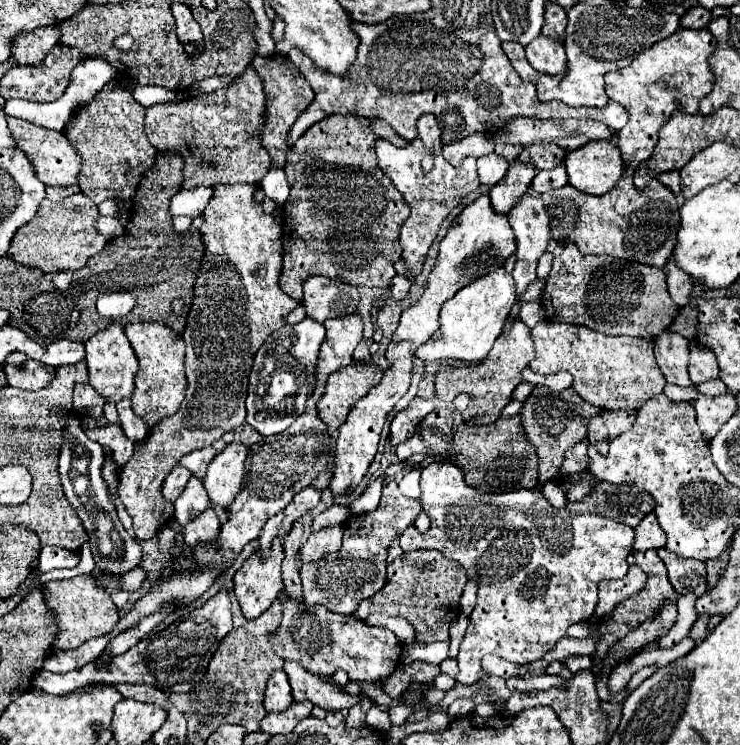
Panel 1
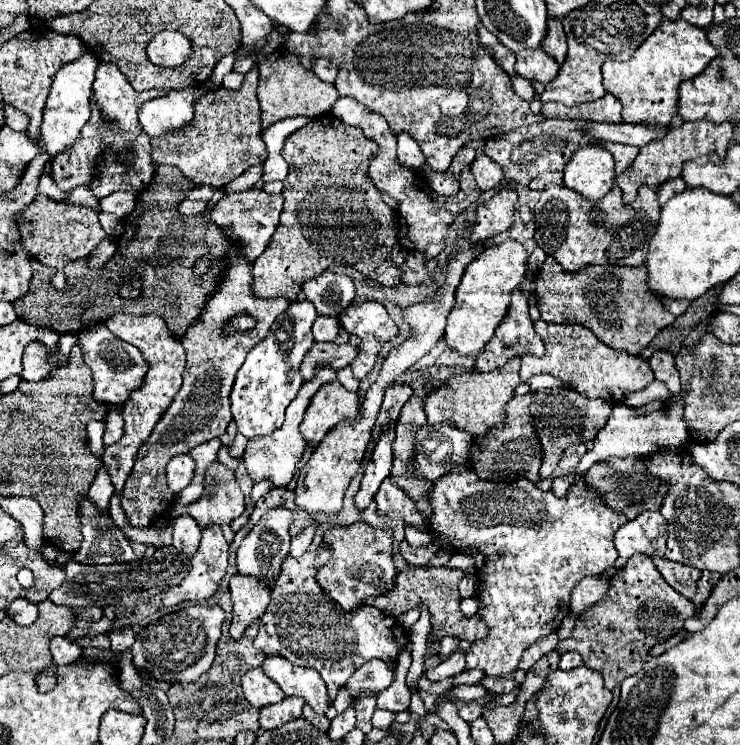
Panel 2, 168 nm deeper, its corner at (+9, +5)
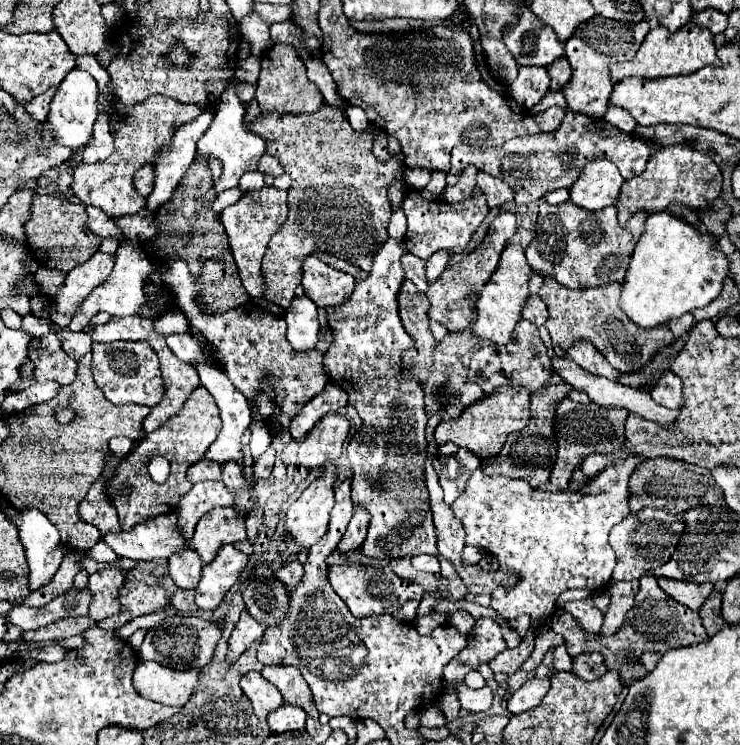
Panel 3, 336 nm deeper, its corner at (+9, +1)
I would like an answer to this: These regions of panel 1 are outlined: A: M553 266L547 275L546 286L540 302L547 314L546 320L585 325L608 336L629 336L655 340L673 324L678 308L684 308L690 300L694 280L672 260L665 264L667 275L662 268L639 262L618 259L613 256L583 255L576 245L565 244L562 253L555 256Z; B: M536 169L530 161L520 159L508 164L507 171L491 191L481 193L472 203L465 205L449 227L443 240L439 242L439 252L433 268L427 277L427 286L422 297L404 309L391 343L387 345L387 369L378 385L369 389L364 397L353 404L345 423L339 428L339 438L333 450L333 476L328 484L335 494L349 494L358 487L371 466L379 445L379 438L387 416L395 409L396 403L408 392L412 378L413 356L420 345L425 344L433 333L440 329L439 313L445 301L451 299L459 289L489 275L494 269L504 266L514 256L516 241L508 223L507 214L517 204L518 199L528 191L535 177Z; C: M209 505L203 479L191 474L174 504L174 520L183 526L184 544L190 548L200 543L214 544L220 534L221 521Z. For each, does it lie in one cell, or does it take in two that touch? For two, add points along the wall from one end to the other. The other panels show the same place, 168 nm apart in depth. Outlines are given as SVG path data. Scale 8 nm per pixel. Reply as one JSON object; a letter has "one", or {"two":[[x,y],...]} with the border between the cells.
{"A":{"two":[[666,275],[665,281],[669,296],[678,307]]},"B":{"two":[[489,192],[488,196],[491,206],[497,212],[506,214]]},"C":{"two":[[208,508],[195,515],[183,527]]}}

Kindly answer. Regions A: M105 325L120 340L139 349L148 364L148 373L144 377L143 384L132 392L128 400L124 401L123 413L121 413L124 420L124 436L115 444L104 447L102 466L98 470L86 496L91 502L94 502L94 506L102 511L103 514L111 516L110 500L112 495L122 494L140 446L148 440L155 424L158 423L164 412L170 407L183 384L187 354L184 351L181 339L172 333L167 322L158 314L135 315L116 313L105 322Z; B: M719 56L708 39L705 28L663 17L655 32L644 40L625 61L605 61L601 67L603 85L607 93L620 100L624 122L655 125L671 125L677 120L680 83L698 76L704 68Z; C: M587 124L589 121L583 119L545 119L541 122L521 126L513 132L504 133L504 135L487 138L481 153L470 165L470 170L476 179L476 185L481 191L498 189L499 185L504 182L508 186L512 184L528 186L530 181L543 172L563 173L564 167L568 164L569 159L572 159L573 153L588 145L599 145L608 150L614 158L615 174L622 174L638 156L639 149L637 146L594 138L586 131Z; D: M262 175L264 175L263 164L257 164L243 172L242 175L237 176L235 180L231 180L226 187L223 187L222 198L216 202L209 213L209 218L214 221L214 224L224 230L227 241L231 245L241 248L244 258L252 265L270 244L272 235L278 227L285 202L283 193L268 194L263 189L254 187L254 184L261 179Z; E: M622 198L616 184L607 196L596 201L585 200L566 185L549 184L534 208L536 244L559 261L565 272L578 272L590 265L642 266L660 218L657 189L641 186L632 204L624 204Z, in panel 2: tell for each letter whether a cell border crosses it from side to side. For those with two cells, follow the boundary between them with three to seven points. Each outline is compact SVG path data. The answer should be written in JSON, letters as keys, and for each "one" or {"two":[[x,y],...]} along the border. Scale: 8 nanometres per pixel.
{"A":{"two":[[102,465],[109,475],[114,493]]},"B":"one","C":{"two":[[480,155],[486,155],[499,165],[504,181]]},"D":{"two":[[253,187],[248,187],[242,191],[224,193]]},"E":"one"}

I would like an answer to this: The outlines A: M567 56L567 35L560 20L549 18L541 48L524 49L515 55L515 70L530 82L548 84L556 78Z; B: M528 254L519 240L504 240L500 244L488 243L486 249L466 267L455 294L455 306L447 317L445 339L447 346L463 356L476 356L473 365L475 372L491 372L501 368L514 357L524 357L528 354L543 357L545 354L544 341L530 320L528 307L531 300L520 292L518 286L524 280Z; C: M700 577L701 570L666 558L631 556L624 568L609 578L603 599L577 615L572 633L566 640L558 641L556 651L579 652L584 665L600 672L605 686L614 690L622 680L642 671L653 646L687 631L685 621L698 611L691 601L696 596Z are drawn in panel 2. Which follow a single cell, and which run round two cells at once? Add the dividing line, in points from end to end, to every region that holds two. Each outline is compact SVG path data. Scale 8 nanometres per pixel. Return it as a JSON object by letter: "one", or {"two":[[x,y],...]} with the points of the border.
{"A":{"two":[[541,46],[550,56],[560,65]]},"B":{"two":[[517,286],[511,292],[506,315],[495,328],[494,334],[476,356]]},"C":{"two":[[653,559],[653,563],[661,577],[671,587],[691,600]]}}

